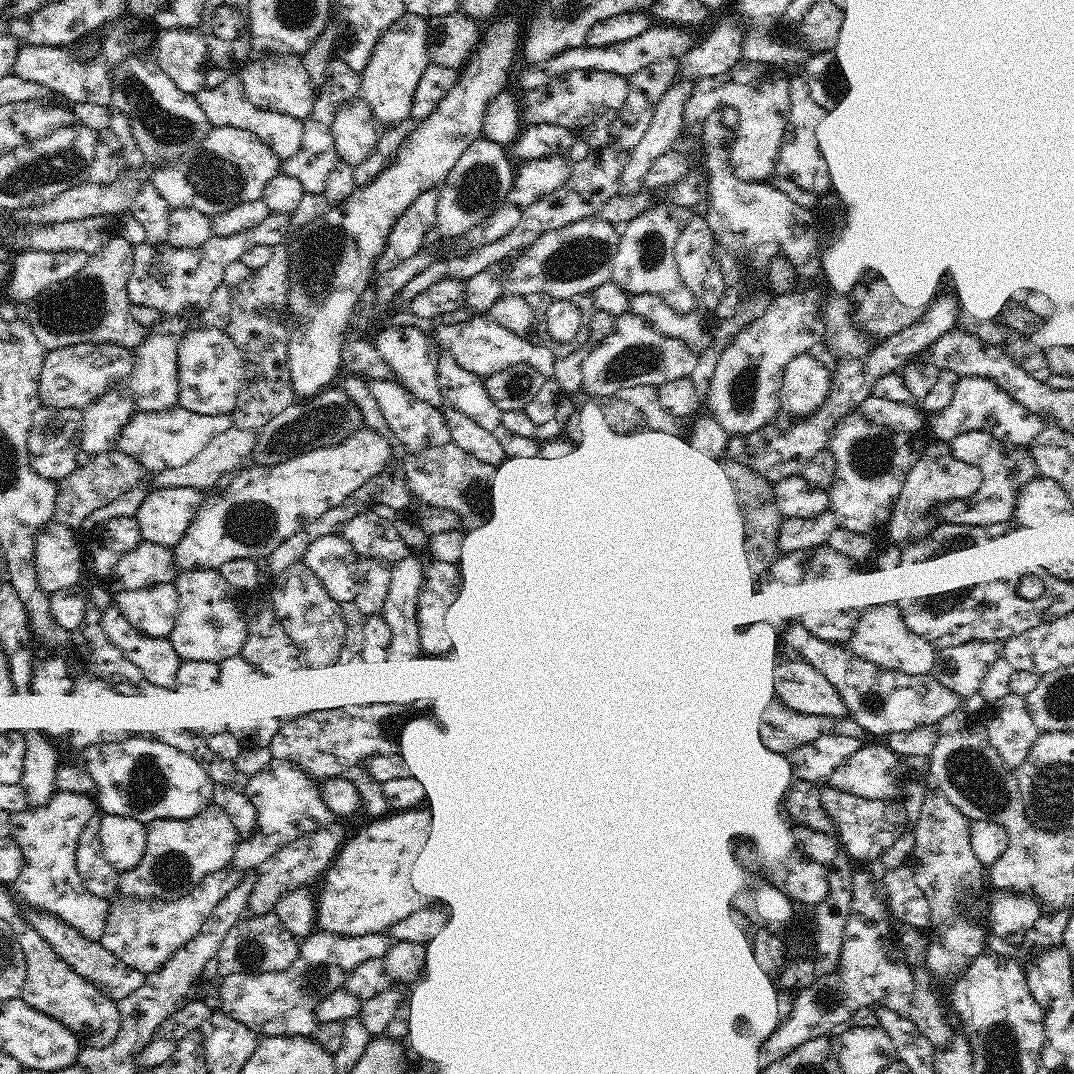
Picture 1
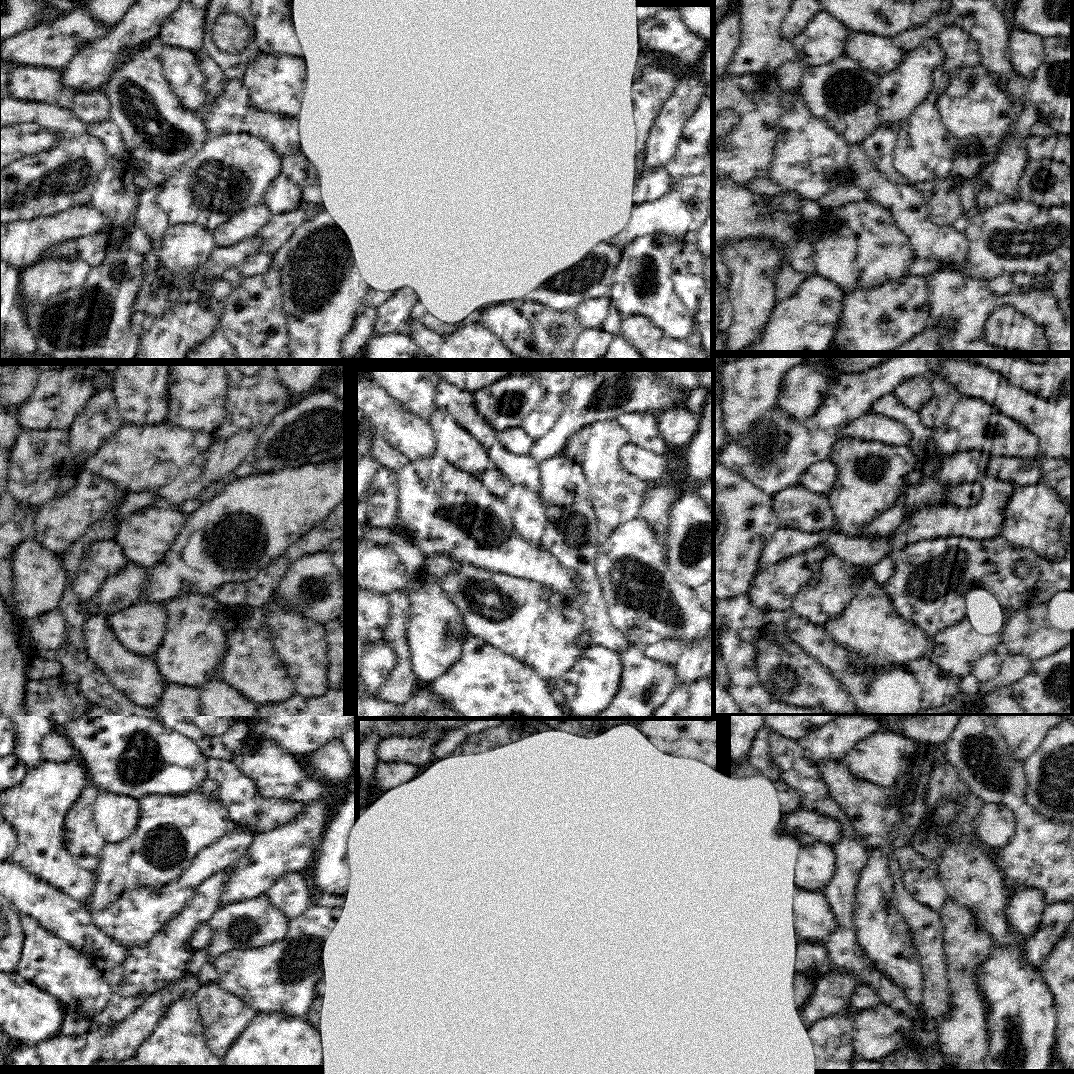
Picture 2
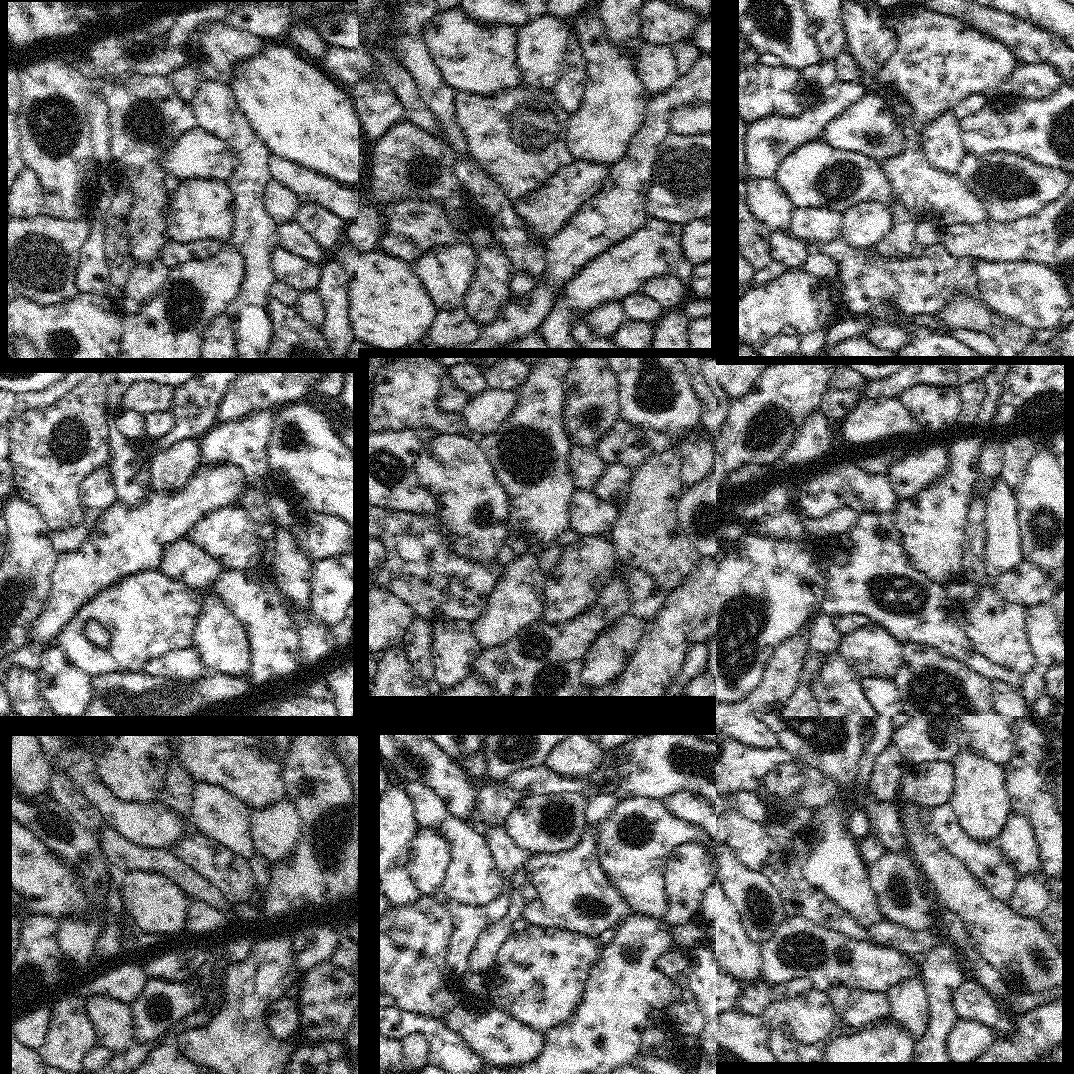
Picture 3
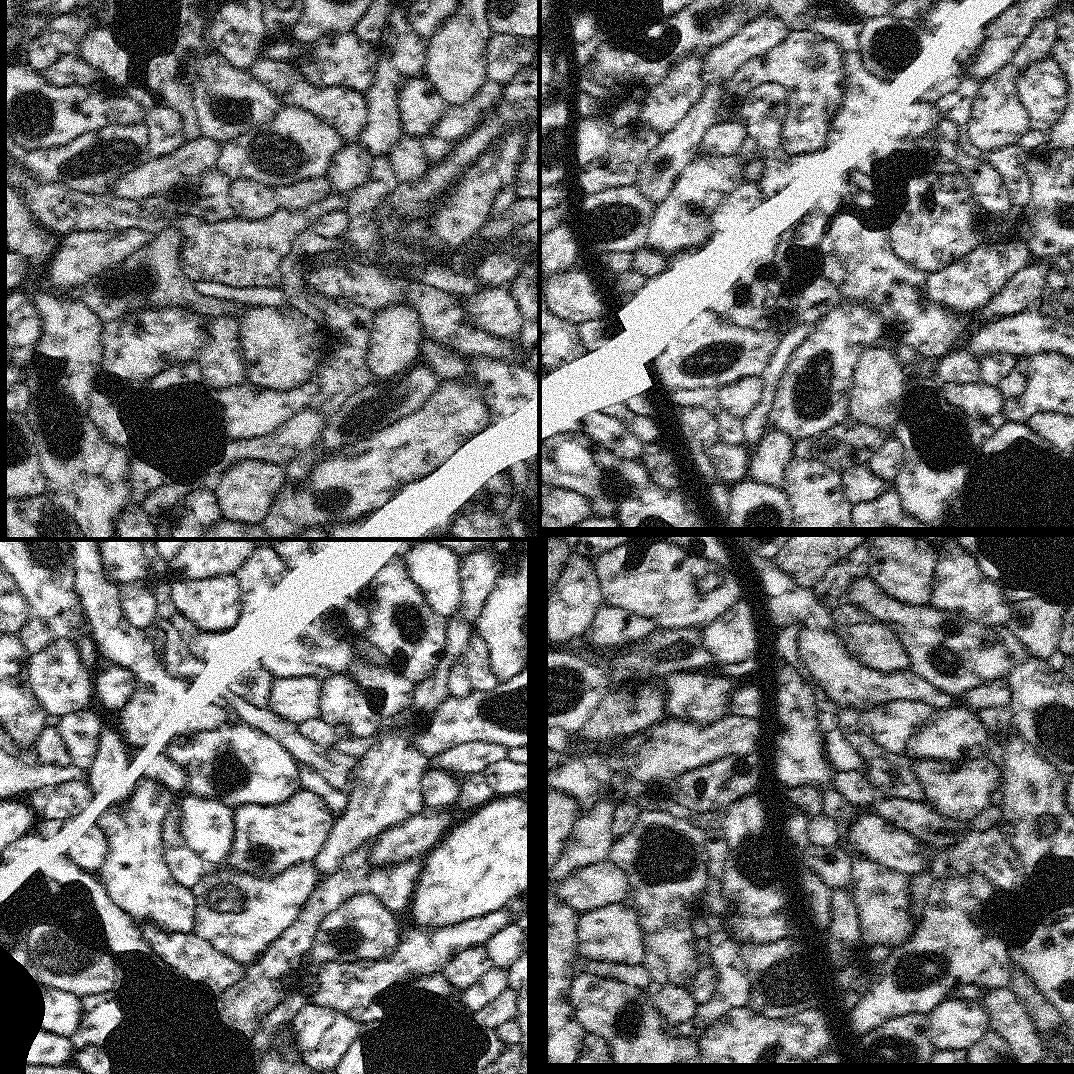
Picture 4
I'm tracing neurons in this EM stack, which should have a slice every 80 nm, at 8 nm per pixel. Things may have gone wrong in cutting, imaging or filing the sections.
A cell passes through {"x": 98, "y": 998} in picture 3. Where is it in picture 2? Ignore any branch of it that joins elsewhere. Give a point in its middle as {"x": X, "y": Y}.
{"x": 177, "y": 707}

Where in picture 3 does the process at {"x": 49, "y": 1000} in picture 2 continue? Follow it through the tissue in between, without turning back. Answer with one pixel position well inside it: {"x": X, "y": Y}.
{"x": 656, "y": 250}

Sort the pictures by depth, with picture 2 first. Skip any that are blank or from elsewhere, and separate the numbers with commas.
2, 1, 4, 3

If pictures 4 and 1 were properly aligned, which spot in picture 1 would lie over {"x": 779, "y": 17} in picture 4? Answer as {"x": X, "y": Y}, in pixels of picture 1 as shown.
{"x": 734, "y": 45}

